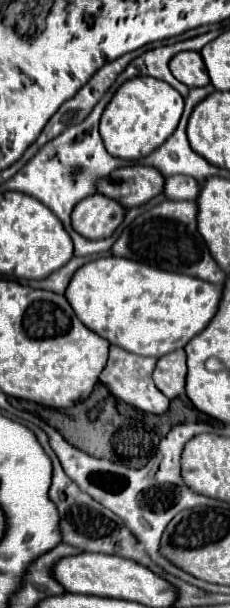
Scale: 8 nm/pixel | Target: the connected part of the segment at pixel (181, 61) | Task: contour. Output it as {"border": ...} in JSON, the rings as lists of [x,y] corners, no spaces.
{"border":[[[182,51],[170,61],[172,75],[188,87],[204,87],[210,83],[202,55],[198,51]]]}

